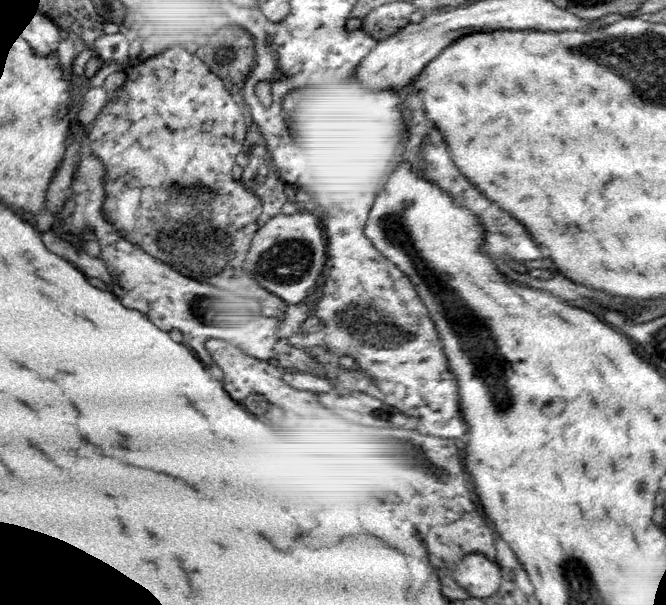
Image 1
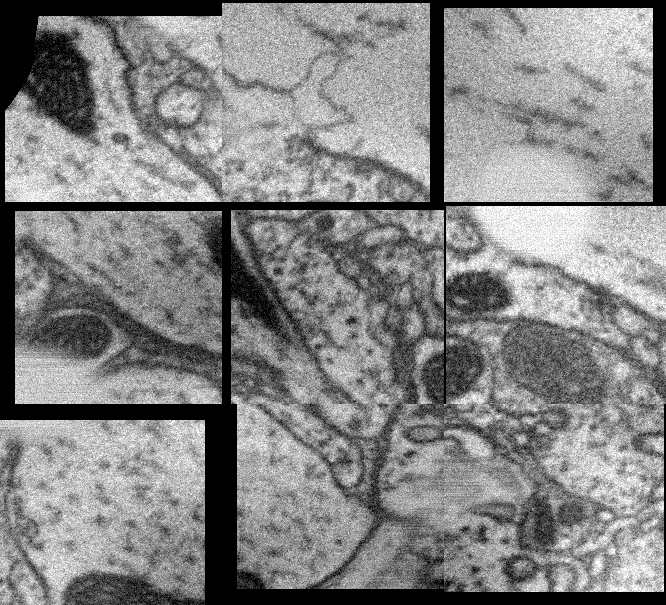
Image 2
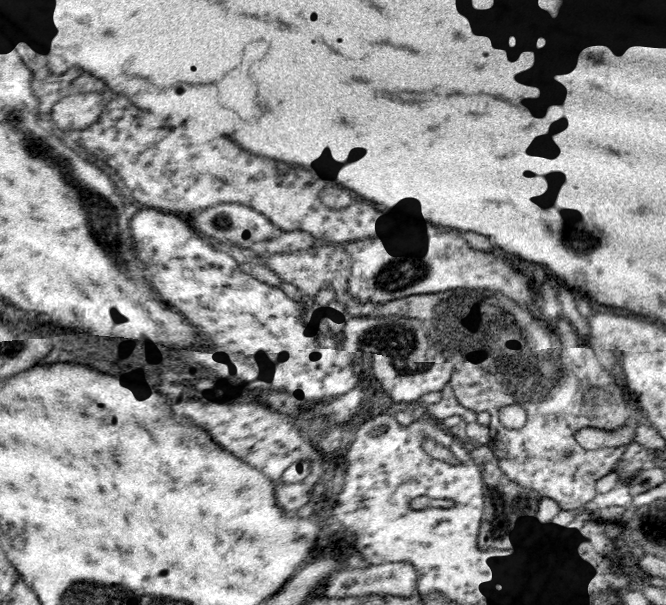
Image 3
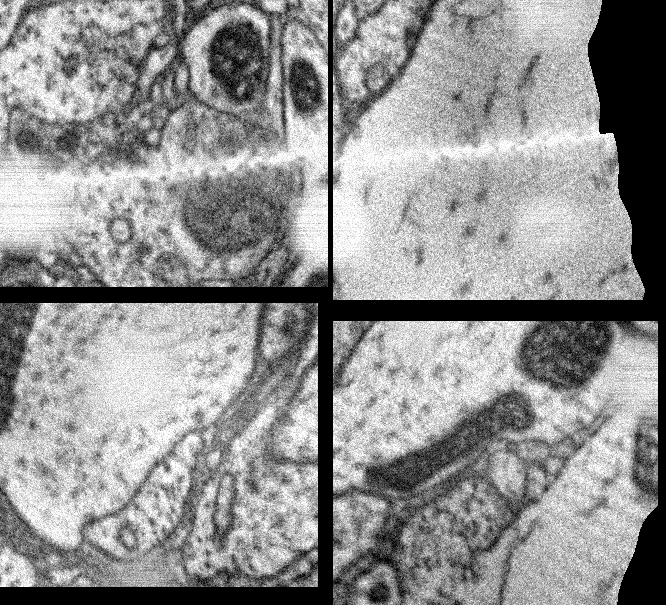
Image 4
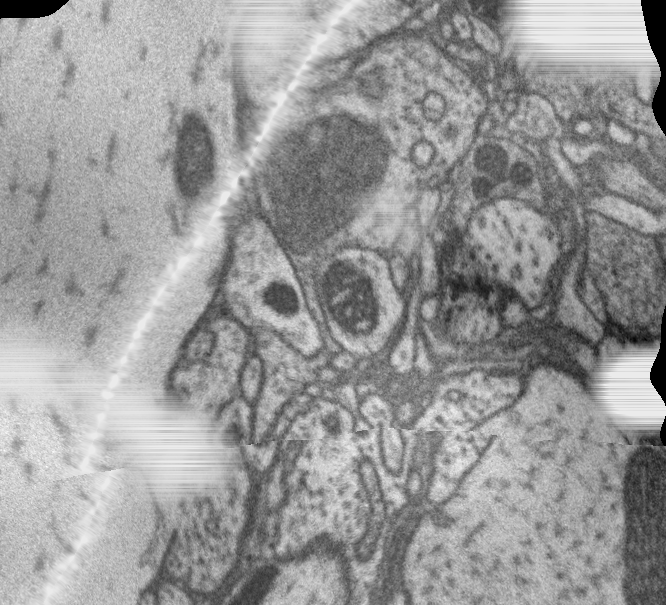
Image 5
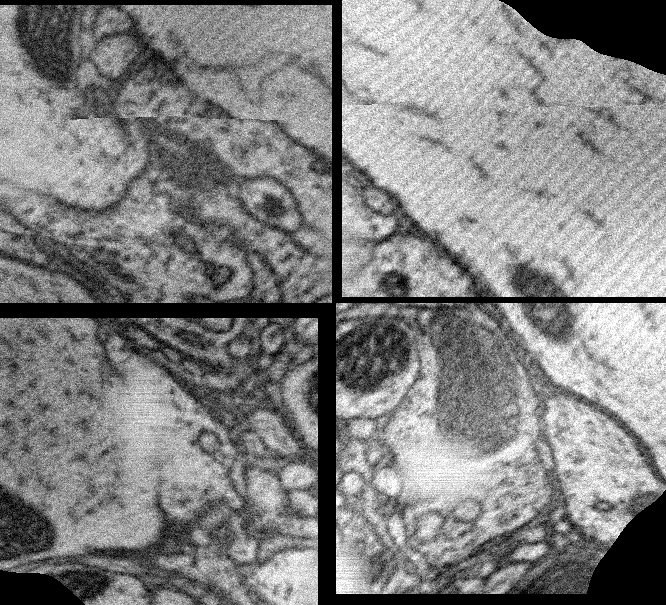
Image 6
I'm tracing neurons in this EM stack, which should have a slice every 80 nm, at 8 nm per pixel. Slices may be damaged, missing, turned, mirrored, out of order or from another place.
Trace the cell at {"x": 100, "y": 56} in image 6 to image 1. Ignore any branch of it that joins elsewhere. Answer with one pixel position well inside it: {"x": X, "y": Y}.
{"x": 480, "y": 576}

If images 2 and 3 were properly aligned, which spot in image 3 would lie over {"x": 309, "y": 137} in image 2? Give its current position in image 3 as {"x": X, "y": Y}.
{"x": 234, "y": 130}

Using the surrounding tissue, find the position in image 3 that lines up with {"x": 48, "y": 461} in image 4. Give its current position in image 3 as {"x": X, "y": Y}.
{"x": 215, "y": 556}

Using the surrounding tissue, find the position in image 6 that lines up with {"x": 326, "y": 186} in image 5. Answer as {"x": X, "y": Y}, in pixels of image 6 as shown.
{"x": 470, "y": 391}

